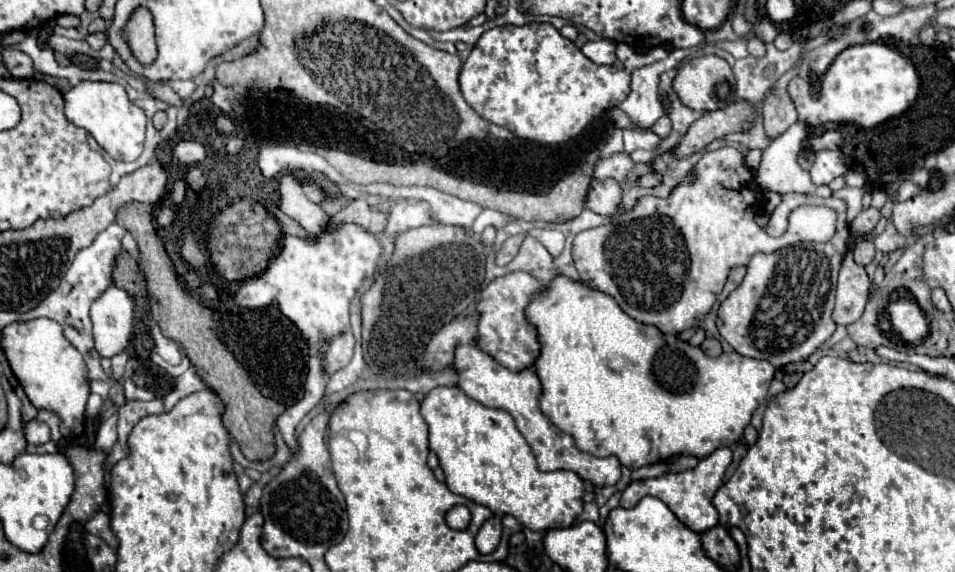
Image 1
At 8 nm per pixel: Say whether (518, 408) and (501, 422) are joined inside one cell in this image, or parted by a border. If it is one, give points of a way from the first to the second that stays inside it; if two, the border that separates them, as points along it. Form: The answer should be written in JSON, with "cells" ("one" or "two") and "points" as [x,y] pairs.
{"cells":"two","points":[[470,398],[480,403],[480,405],[484,405],[484,407],[501,409],[509,413],[514,418],[516,429],[520,431],[532,449]]}

